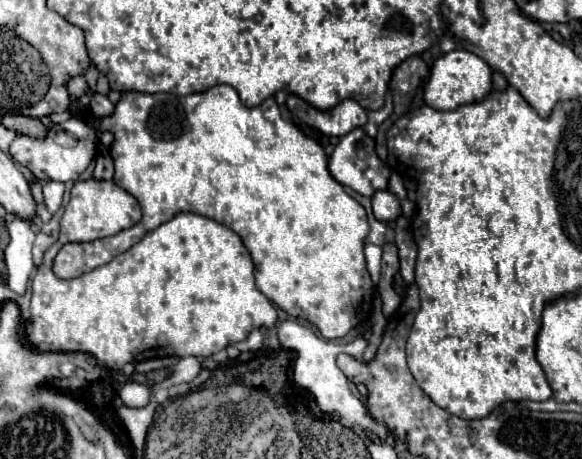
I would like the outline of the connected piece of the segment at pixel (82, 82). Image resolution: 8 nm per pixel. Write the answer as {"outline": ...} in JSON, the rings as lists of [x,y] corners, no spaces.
{"outline":[[[74,77],[74,79],[70,79],[68,91],[70,91],[70,97],[72,97],[72,99],[78,99],[78,97],[86,95],[86,93],[88,93],[88,83],[86,83],[86,79],[84,79],[84,77]]]}

